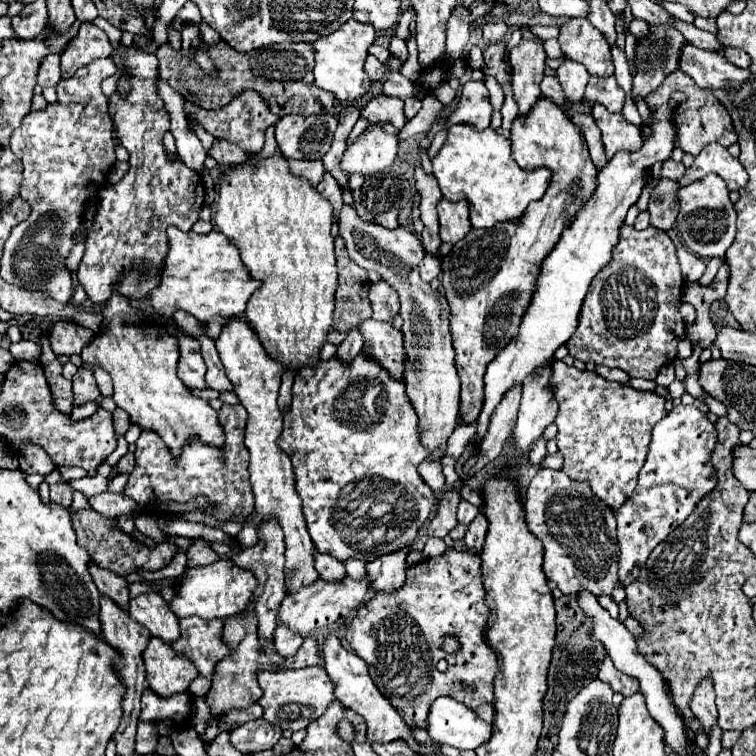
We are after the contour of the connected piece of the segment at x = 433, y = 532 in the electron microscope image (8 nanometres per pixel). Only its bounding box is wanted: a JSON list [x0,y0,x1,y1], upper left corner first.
[427,489,461,539]

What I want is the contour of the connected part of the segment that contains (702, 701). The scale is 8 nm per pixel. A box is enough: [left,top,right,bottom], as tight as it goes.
[689,679,717,733]

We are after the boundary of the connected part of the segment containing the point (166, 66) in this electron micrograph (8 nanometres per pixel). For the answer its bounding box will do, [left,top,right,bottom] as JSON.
[157,43,335,117]

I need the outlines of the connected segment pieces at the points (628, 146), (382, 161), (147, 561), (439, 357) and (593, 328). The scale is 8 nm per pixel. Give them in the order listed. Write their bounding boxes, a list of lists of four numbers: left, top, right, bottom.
[[591,105,643,159],[341,125,397,177],[71,509,177,575],[339,203,459,455],[567,223,685,379]]

